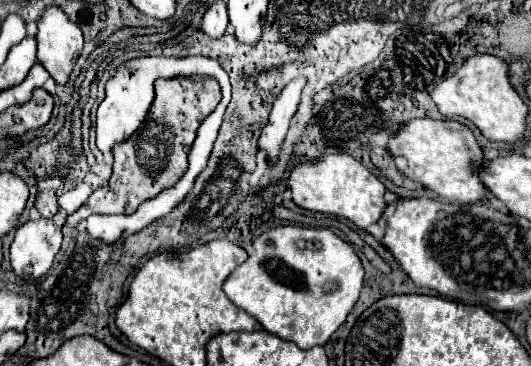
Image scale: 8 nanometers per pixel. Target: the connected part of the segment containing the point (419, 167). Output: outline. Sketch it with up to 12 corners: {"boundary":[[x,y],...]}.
{"boundary":[[409,120],[387,152],[447,202],[487,200],[465,124]]}

